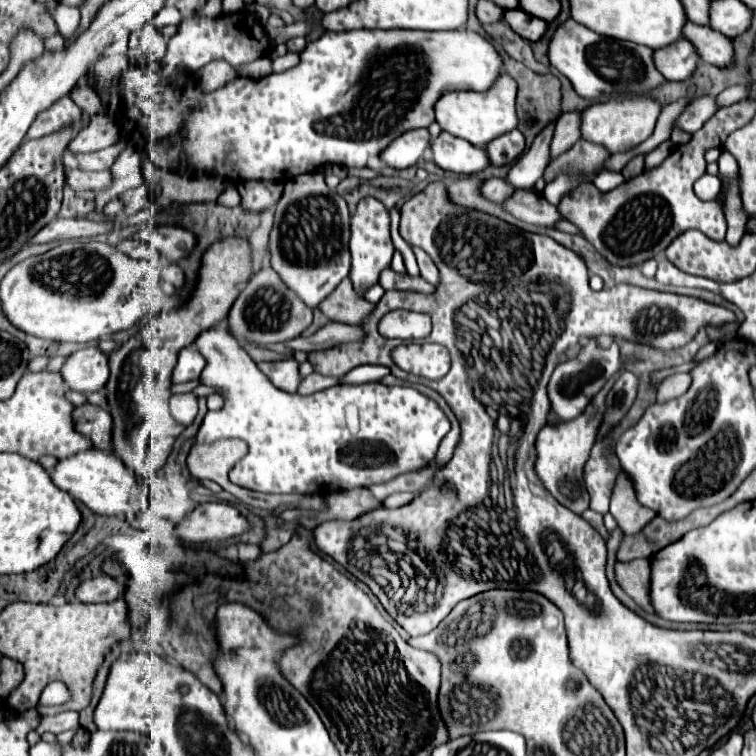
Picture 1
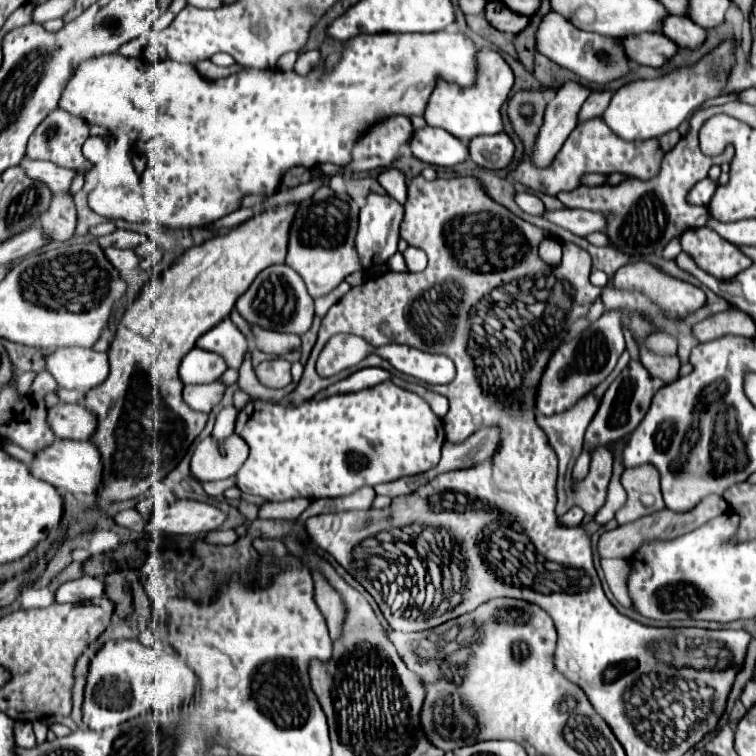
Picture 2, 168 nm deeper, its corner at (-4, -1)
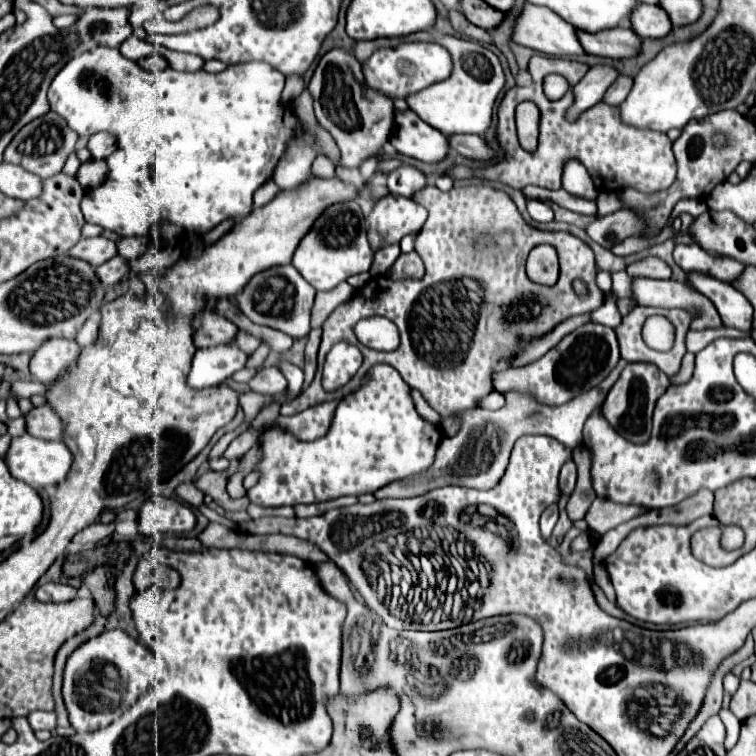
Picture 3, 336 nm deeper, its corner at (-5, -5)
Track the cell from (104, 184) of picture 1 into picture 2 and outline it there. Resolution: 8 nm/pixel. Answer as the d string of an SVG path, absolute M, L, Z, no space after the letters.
M24 158L20 162L20 168L24 170L24 174L28 178L46 184L52 192L68 190L72 184L72 178L76 174L74 170L64 170L52 162L38 162L38 160L30 160L30 158Z

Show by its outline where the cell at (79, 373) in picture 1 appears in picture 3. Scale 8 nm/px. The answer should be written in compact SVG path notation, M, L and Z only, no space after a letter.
M51 338L43 342L43 346L33 354L31 358L31 374L35 380L43 382L45 386L51 386L69 370L73 362L77 362L81 354L81 346L75 340L65 340L65 338Z

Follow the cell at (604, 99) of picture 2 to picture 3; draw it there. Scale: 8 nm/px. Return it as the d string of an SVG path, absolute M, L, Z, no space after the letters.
M619 76L619 78L607 88L607 92L605 92L605 96L603 96L603 102L609 104L609 106L619 106L619 104L627 98L631 86L633 86L633 78Z

